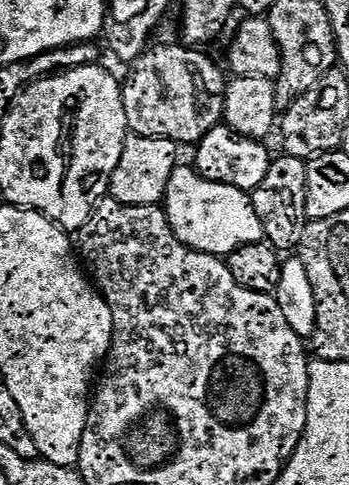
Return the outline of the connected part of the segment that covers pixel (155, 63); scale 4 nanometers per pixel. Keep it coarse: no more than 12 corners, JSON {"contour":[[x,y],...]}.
{"contour":[[150,46],[121,88],[132,134],[196,145],[227,79],[201,52]]}

